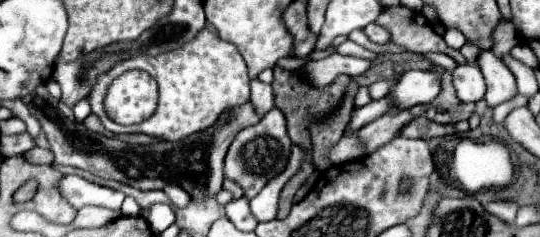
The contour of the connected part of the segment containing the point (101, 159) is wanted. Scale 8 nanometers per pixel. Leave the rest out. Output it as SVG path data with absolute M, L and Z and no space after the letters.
M39 84L35 88L35 92L27 94L25 98L21 98L23 104L29 108L29 112L41 122L41 128L49 140L49 146L51 146L51 152L55 154L55 164L69 164L69 166L75 166L75 168L81 168L81 170L87 170L99 178L105 178L105 180L117 180L117 182L123 182L123 184L129 184L133 188L139 188L139 190L163 190L167 184L177 184L181 186L195 202L205 202L209 200L211 196L215 196L219 190L221 190L221 184L223 184L223 158L225 158L225 152L229 148L229 144L233 142L233 136L241 130L241 128L247 128L249 124L257 124L261 118L259 114L255 112L253 104L251 102L245 102L241 106L235 106L231 110L225 110L217 122L201 132L195 132L179 142L157 142L157 144L149 144L149 146L133 146L133 144L125 144L123 140L119 138L107 138L103 134L95 134L91 130L87 130L83 124L79 122L69 122L67 118L63 118L59 112L51 112L49 108L43 110L43 104L51 104L53 107L57 107L59 100L51 98L49 92L47 92L47 86L45 84Z

